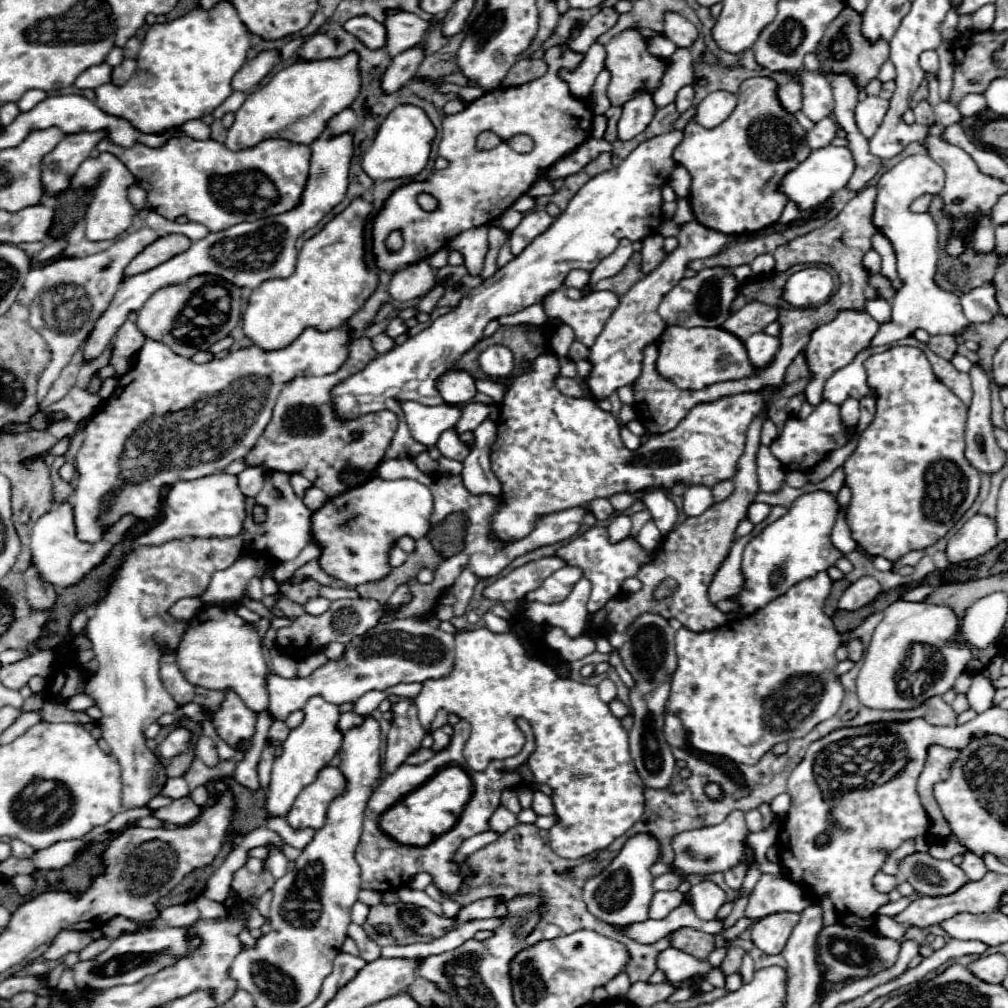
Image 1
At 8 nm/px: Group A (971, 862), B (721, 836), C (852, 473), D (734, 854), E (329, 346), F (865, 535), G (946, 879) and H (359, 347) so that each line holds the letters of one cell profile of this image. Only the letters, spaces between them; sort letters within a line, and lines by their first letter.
A
B D
C F
E
G
H

